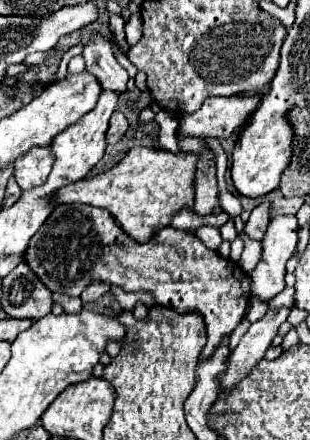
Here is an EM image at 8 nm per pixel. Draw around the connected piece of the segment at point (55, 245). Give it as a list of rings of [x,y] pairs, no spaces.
[[[57,205],[49,221],[33,235],[25,261],[49,291],[79,297],[91,281],[105,281],[123,287],[127,293],[147,291],[157,305],[179,313],[199,311],[207,327],[207,345],[199,361],[215,353],[217,345],[233,333],[249,309],[249,275],[235,261],[207,249],[197,235],[173,227],[159,229],[147,243],[137,243],[101,207]]]

